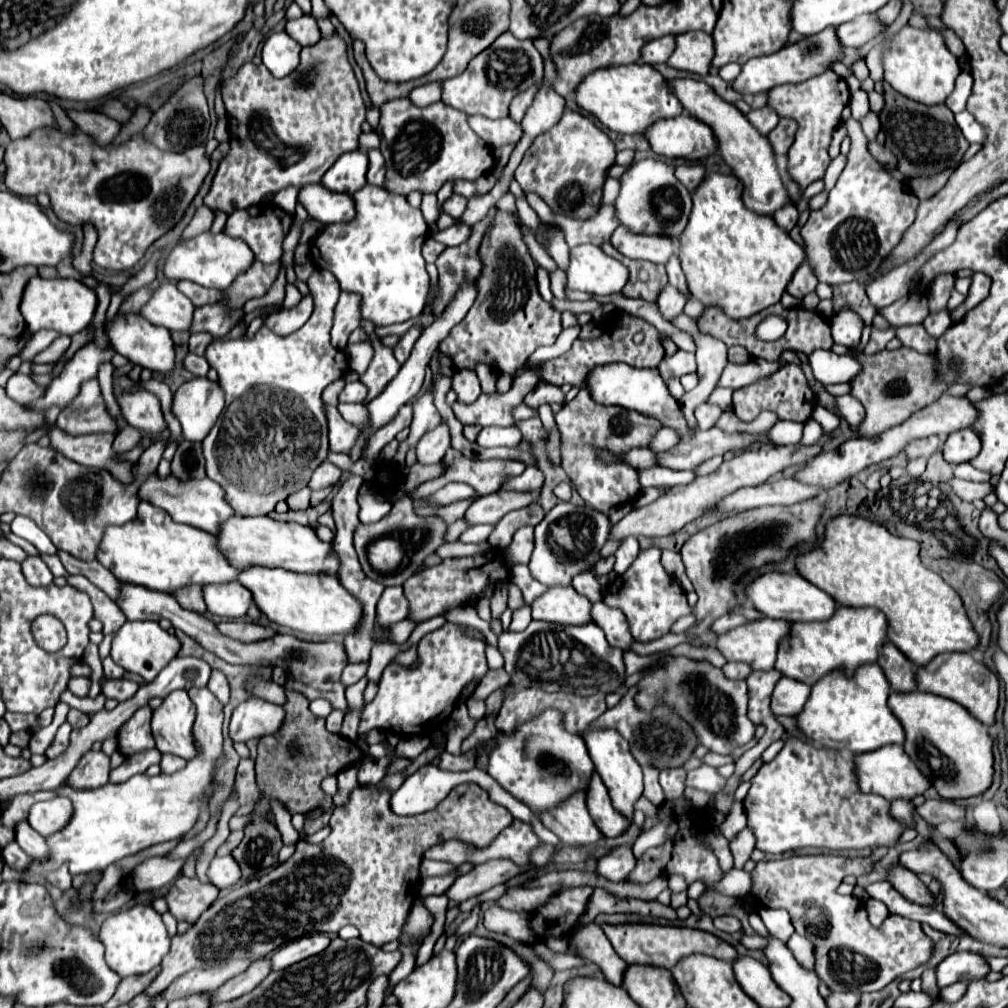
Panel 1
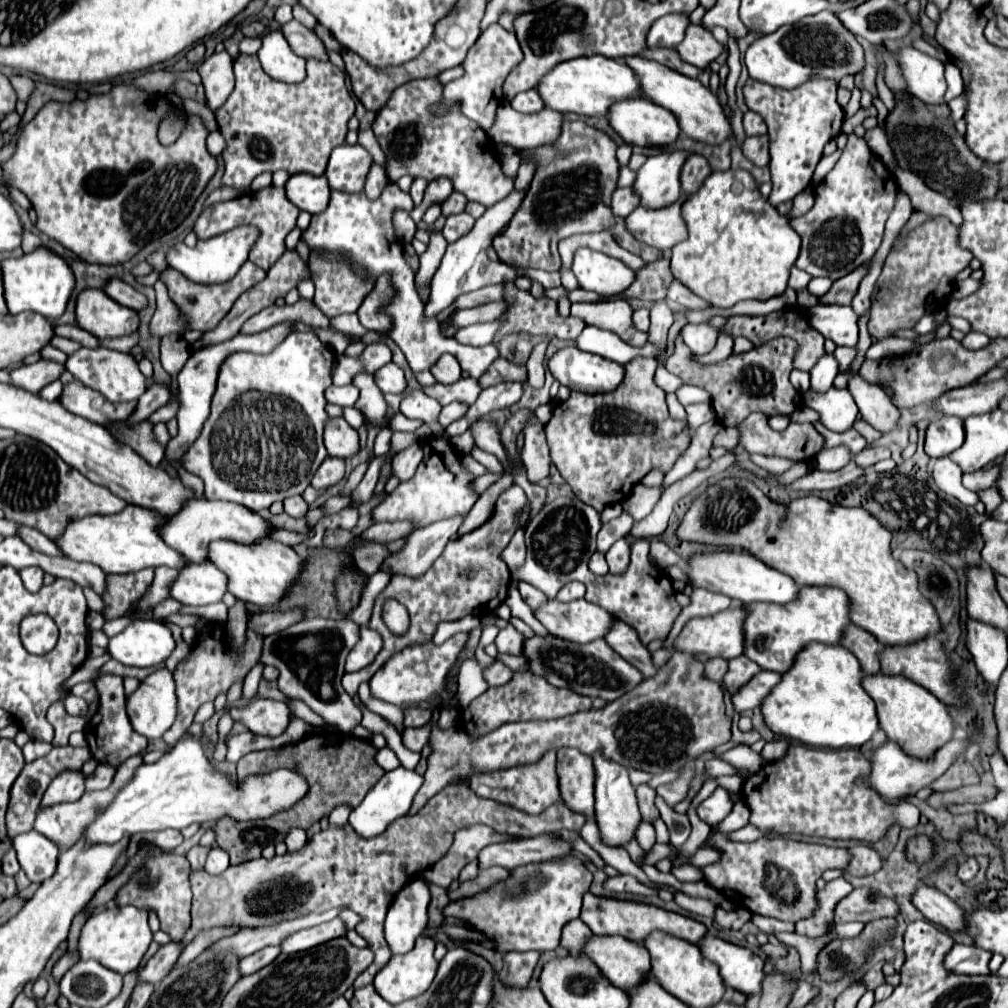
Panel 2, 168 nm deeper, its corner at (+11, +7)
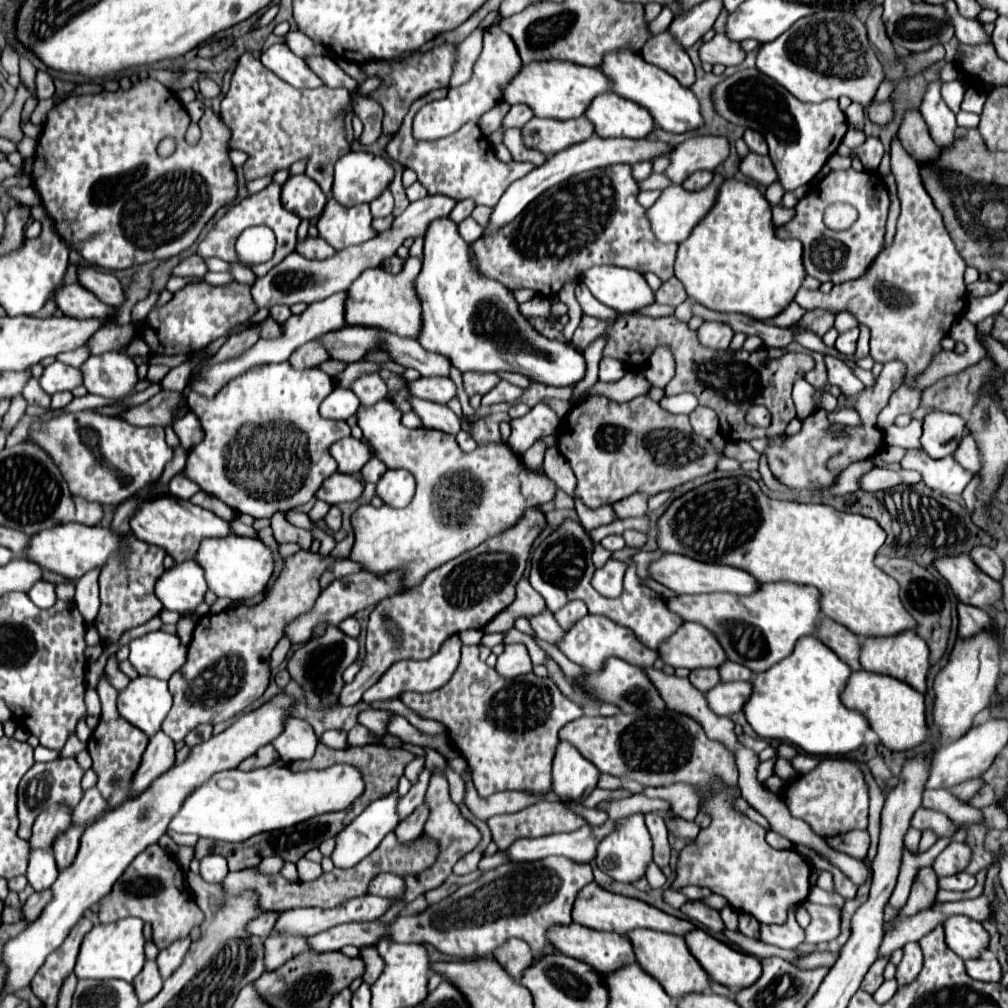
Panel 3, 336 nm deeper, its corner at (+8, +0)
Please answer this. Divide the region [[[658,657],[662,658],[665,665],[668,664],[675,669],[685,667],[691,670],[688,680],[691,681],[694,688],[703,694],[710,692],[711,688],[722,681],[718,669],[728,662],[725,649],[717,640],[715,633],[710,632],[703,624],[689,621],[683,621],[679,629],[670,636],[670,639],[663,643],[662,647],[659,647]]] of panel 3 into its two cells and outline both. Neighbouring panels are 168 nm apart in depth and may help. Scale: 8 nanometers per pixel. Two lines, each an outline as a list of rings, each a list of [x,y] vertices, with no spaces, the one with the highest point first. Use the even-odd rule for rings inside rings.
[[[683,621],[670,639],[659,647],[658,657],[665,665],[689,670],[699,668],[722,667],[728,657],[715,633],[710,632],[703,624]]]
[[[714,667],[692,670],[688,680],[691,681],[694,688],[703,692],[703,694],[710,692],[711,688],[714,688],[714,686],[717,686],[722,681],[718,668]]]

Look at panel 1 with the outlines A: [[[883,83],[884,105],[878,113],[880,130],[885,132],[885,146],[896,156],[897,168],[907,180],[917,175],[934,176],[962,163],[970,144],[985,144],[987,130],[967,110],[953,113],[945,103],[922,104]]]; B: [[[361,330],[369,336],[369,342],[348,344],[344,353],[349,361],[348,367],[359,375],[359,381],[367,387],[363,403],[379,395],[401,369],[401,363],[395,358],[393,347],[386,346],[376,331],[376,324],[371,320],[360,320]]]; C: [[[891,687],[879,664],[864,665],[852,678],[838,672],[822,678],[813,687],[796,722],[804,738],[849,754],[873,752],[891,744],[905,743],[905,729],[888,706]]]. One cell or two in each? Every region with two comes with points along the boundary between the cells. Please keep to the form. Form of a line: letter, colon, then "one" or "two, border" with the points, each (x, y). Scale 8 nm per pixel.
A: two, border (954, 113), (956, 125), (969, 144)
B: two, border (369, 341), (373, 352), (364, 371), (359, 375)
C: one

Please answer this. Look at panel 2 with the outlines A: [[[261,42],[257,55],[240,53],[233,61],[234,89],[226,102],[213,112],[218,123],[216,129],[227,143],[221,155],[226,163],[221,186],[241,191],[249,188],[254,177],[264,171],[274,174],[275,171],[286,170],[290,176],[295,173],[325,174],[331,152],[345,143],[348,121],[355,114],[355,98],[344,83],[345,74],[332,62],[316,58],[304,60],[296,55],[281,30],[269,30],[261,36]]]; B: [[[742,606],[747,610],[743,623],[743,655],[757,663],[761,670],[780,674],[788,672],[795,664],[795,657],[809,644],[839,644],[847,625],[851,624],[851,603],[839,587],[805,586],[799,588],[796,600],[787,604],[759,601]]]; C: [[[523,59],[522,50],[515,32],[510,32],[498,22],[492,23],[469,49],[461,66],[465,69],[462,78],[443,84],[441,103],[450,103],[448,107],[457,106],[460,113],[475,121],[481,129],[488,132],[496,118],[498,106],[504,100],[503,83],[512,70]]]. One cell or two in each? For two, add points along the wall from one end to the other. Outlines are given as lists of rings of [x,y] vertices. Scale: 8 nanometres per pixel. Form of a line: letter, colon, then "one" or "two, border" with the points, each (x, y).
A: two, border (257, 55), (260, 66), (270, 76), (289, 83), (299, 82), (306, 76), (306, 60)
B: one
C: one

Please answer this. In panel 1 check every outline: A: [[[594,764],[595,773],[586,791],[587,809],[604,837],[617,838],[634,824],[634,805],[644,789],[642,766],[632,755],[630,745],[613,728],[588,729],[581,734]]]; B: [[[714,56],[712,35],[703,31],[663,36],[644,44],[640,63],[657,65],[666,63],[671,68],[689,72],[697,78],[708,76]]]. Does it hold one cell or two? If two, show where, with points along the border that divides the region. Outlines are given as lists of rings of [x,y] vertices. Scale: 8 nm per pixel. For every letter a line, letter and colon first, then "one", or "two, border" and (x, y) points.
A: two, border (595, 773), (606, 787), (612, 805), (625, 815), (632, 817)
B: two, border (675, 35), (674, 47), (666, 62)

